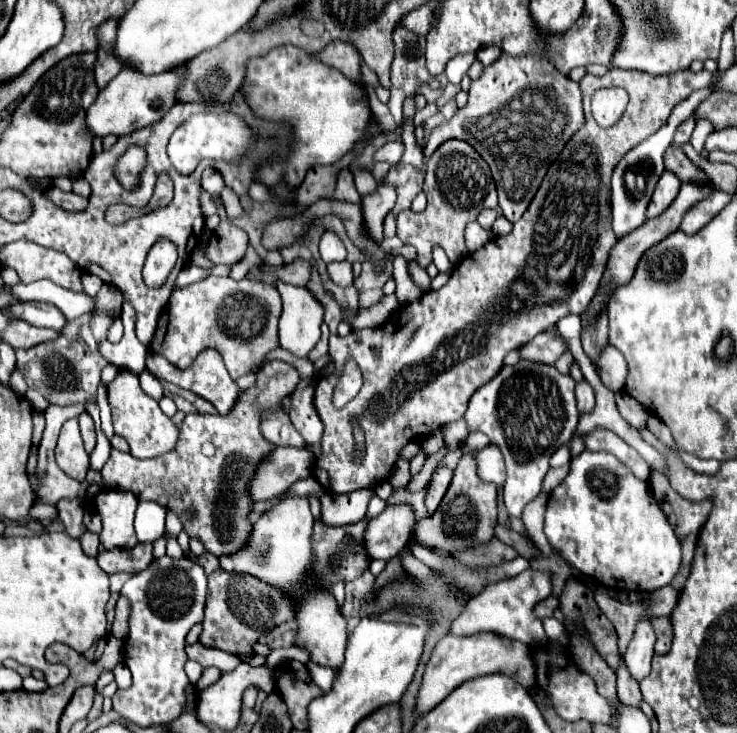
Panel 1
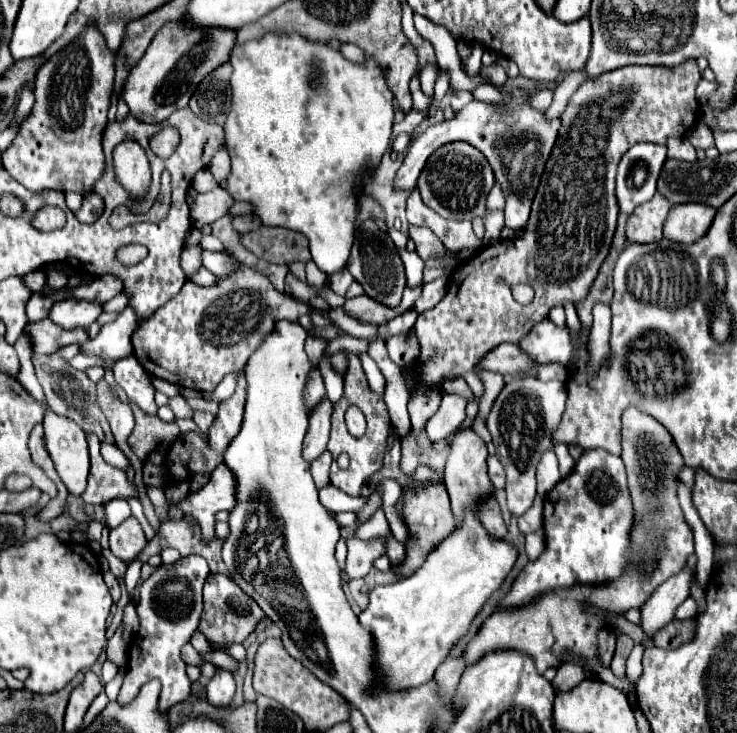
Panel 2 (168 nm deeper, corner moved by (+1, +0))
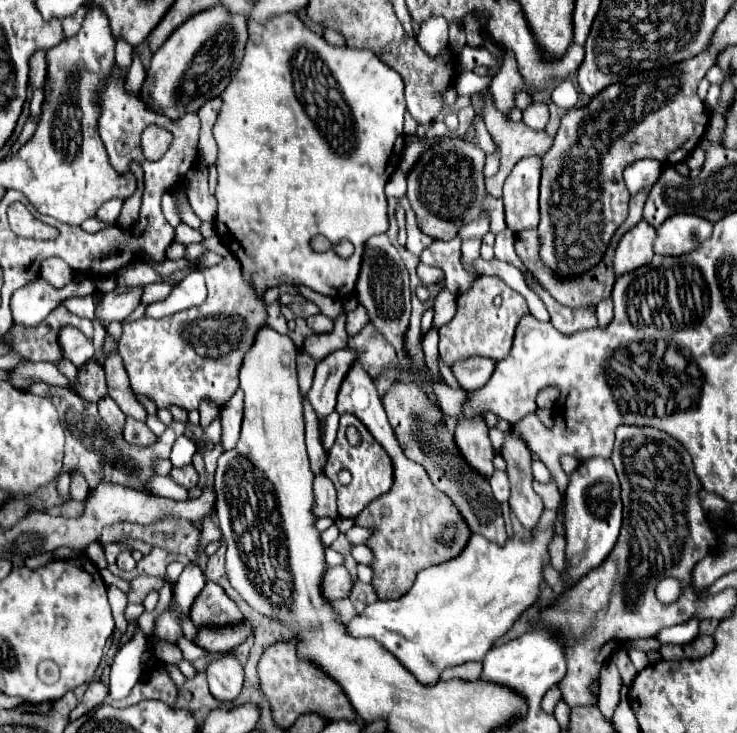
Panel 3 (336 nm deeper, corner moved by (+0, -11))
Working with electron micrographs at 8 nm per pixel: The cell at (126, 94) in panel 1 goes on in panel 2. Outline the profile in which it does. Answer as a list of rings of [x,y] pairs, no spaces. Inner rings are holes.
[[[186,19],[166,23],[152,39],[144,57],[130,71],[122,97],[128,103],[132,115],[142,121],[164,121],[176,109],[188,107],[188,101],[206,75],[216,71],[230,59],[230,49],[236,41],[234,29],[222,27],[198,27]]]

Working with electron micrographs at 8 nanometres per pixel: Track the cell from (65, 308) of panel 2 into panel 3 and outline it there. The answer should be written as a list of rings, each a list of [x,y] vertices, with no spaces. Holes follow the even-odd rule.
[[[117,286],[111,292],[103,292],[101,300],[95,306],[95,322],[121,322],[123,318],[127,318],[135,306],[139,306],[139,298],[141,298],[141,288],[121,288]]]

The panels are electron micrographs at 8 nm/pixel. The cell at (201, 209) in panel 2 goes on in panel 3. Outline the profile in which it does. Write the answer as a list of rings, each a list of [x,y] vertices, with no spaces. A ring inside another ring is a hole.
[[[179,224],[175,228],[175,240],[183,242],[183,244],[193,244],[193,242],[203,242],[203,236],[199,230],[189,228],[187,224]]]

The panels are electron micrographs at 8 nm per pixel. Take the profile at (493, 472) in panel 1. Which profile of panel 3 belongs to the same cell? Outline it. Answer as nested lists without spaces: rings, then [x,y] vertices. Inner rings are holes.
[[[495,470],[493,476],[489,478],[491,482],[491,488],[493,488],[493,494],[499,502],[505,502],[509,498],[509,478],[503,470]]]

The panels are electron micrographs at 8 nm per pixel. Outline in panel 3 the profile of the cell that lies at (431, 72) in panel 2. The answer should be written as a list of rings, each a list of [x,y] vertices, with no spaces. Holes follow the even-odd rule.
[[[431,18],[421,24],[419,32],[419,46],[429,56],[439,56],[447,48],[447,22],[443,18]]]

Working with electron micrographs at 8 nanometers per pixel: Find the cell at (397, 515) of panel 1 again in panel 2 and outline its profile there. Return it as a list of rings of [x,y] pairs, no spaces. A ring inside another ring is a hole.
[[[348,541],[348,557],[346,557],[346,577],[348,579],[360,579],[370,569],[376,557],[384,555],[386,547],[384,541]]]

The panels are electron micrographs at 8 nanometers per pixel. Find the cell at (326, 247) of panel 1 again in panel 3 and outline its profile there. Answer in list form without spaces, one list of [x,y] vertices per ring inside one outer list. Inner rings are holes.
[[[281,14],[271,18],[265,24],[257,24],[253,20],[249,24],[249,40],[245,46],[245,54],[241,60],[241,68],[233,76],[231,84],[221,94],[223,108],[219,112],[219,120],[213,128],[213,136],[219,146],[219,158],[217,158],[217,172],[219,172],[219,184],[215,190],[215,198],[219,202],[217,208],[217,222],[227,226],[227,232],[233,240],[239,242],[247,258],[241,260],[241,268],[245,274],[245,280],[253,284],[257,292],[263,292],[271,286],[279,284],[305,284],[313,288],[319,294],[343,300],[355,290],[355,280],[361,266],[363,256],[363,244],[373,234],[383,234],[387,224],[387,198],[385,198],[385,184],[389,176],[399,168],[405,136],[403,136],[403,114],[405,114],[405,98],[403,98],[403,80],[401,76],[383,64],[373,52],[369,50],[357,50],[357,48],[335,48],[329,46],[321,36],[317,36],[313,30],[305,26],[305,22],[297,14]],[[313,234],[323,234],[333,246],[341,240],[349,240],[355,246],[355,252],[349,258],[341,258],[337,252],[313,252],[309,246],[309,240]]]

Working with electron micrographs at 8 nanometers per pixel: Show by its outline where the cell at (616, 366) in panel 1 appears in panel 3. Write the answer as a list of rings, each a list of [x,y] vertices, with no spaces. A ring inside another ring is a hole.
[[[611,300],[599,302],[597,308],[595,308],[595,314],[597,314],[599,328],[607,328],[611,324],[611,320],[613,320],[613,302]]]

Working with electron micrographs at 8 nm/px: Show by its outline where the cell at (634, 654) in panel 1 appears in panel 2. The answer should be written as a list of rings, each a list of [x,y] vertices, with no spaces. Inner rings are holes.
[[[690,555],[684,569],[670,577],[668,581],[664,581],[660,589],[656,589],[656,593],[644,603],[644,609],[640,609],[642,611],[640,625],[646,631],[646,635],[652,637],[660,627],[672,621],[676,607],[690,595],[692,581],[696,579],[696,563],[698,557]]]

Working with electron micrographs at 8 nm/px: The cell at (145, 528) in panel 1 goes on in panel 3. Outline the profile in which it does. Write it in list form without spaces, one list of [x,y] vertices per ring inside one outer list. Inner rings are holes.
[[[137,626],[131,640],[117,652],[113,664],[111,664],[111,686],[109,686],[109,698],[121,700],[129,696],[131,688],[139,682],[143,668],[141,658],[147,652],[147,634]]]

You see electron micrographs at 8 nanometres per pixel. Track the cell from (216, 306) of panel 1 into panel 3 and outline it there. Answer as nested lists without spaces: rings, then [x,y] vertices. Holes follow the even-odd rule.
[[[227,256],[219,264],[205,268],[205,280],[209,296],[201,306],[169,314],[161,320],[141,318],[123,324],[123,334],[119,338],[119,354],[123,356],[131,388],[151,398],[157,408],[167,408],[175,404],[185,410],[195,410],[203,400],[209,400],[215,406],[223,406],[239,388],[239,368],[241,360],[245,358],[245,352],[253,346],[257,332],[267,326],[269,314],[265,308],[265,300],[251,284],[245,284],[241,264],[237,264],[235,256]]]

